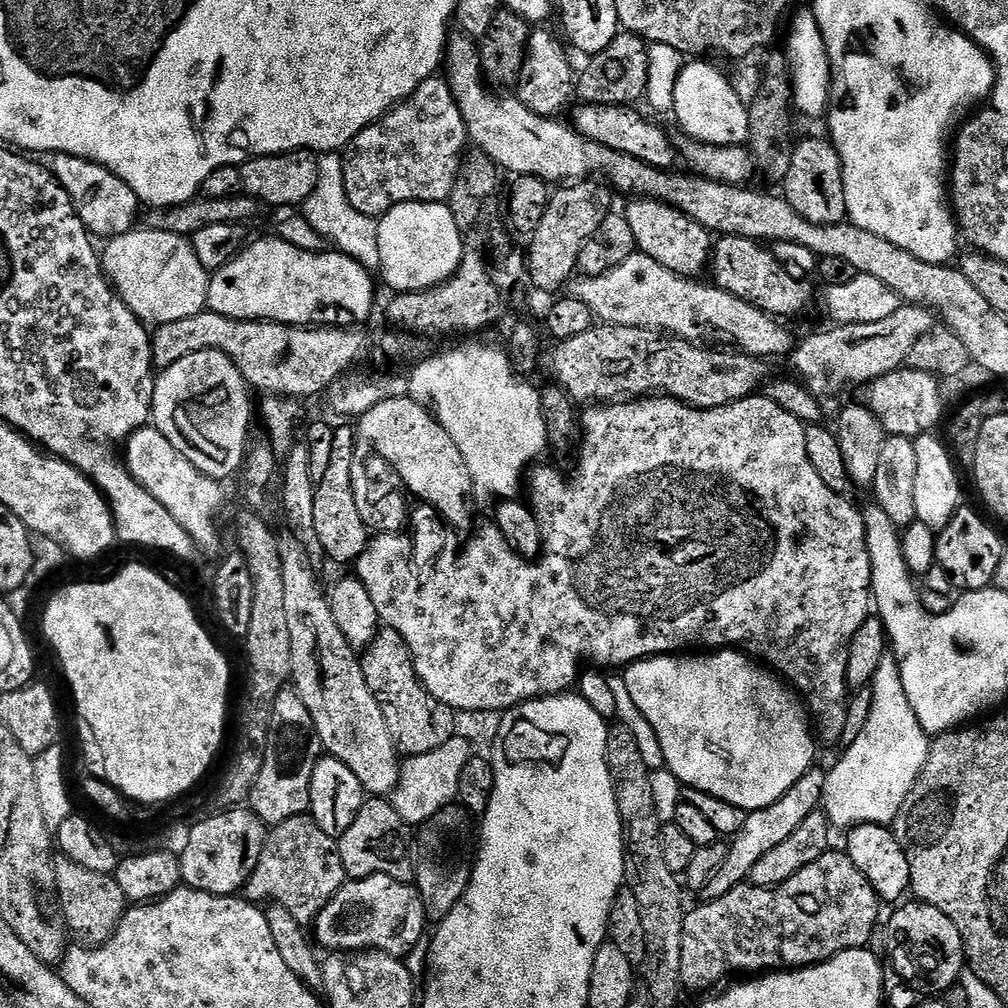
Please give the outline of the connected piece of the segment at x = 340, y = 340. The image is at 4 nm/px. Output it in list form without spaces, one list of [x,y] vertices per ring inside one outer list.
[[[211,310],[199,312],[190,318],[182,318],[178,322],[166,322],[159,325],[151,333],[151,337],[152,363],[157,369],[169,368],[174,366],[174,362],[178,362],[190,354],[214,348],[232,359],[234,366],[238,366],[244,380],[253,389],[262,388],[263,393],[283,394],[288,398],[316,396],[319,392],[327,393],[344,376],[343,372],[368,352],[368,336],[364,330],[356,326],[351,328],[333,328],[331,326],[327,328],[315,326],[297,328],[295,324],[273,324],[267,320],[226,318]]]

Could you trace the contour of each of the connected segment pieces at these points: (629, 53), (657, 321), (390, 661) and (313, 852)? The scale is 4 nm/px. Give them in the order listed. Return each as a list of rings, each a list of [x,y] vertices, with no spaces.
[[[621,31],[600,53],[589,59],[584,73],[579,73],[574,92],[586,104],[622,104],[632,106],[648,90],[648,44],[631,32]]]
[[[636,250],[631,256],[618,266],[614,266],[605,273],[596,277],[585,276],[571,281],[570,296],[580,299],[589,307],[593,317],[600,324],[613,324],[614,326],[634,326],[635,328],[650,328],[653,332],[667,334],[672,338],[691,340],[693,342],[708,342],[711,336],[717,336],[720,340],[729,340],[739,351],[746,356],[787,357],[794,347],[794,339],[783,328],[781,321],[775,316],[769,316],[761,308],[750,306],[750,302],[742,302],[742,298],[734,298],[726,290],[717,288],[715,283],[699,284],[696,278],[680,276],[674,270],[662,266],[654,258],[650,258],[645,252]]]
[[[381,627],[363,650],[362,663],[364,677],[378,706],[382,706],[382,718],[386,718],[386,730],[390,730],[397,753],[405,757],[430,754],[430,750],[438,750],[438,746],[448,741],[454,728],[443,720],[445,709],[438,706],[416,677],[416,667],[402,634]]]
[[[305,814],[275,825],[265,835],[258,866],[252,871],[242,892],[253,902],[281,904],[299,924],[308,926],[345,882],[346,873],[337,841],[325,834],[311,815]]]

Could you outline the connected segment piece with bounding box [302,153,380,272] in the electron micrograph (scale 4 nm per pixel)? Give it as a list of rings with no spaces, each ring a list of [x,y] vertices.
[[[321,153],[316,159],[316,165],[318,179],[309,198],[303,202],[302,215],[337,251],[354,258],[368,271],[377,271],[380,265],[377,248],[379,221],[351,206],[346,195],[344,161],[339,153]]]

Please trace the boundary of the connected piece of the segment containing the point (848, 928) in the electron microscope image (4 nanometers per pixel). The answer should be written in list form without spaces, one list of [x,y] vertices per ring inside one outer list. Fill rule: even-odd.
[[[829,850],[822,854],[822,858],[818,858],[818,862],[810,862],[810,866],[806,866],[802,870],[798,870],[798,874],[794,874],[794,878],[790,878],[786,882],[782,882],[776,888],[755,888],[754,885],[750,883],[742,883],[734,890],[730,890],[730,894],[722,894],[722,898],[714,898],[713,900],[704,900],[700,902],[700,905],[697,906],[696,909],[689,911],[684,918],[684,929],[682,930],[682,960],[681,960],[681,982],[683,987],[687,989],[690,993],[692,992],[704,992],[707,993],[709,990],[707,988],[712,988],[715,986],[719,980],[724,980],[727,976],[732,976],[735,972],[748,972],[744,974],[764,974],[769,970],[799,970],[802,968],[808,968],[811,964],[821,964],[822,962],[826,962],[832,956],[837,956],[839,952],[845,952],[846,950],[850,950],[851,948],[862,948],[865,947],[869,942],[868,939],[872,936],[872,931],[876,928],[876,919],[880,916],[880,907],[882,907],[882,901],[879,896],[877,896],[876,891],[870,886],[870,882],[867,878],[862,874],[862,870],[858,870],[858,866],[854,866],[854,862],[850,862],[850,858],[848,857],[847,851],[840,850],[840,852],[835,852],[835,850]]]

